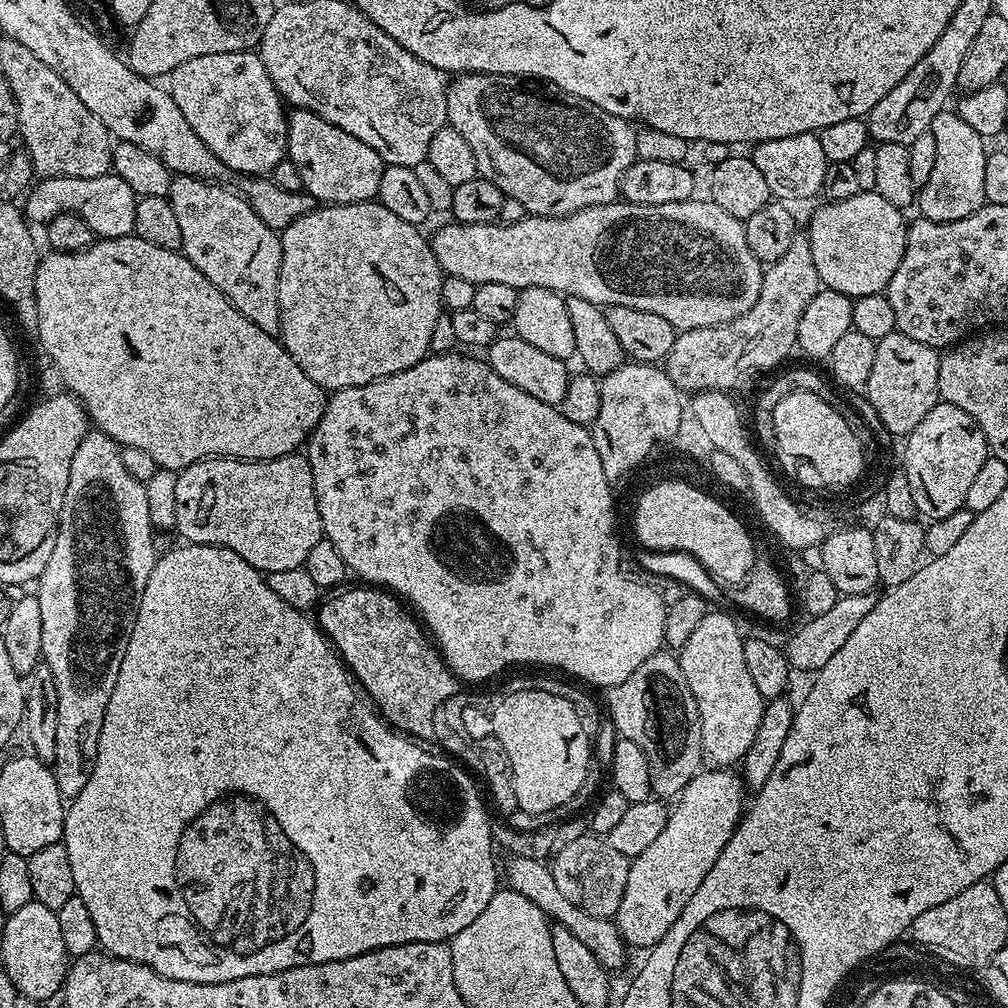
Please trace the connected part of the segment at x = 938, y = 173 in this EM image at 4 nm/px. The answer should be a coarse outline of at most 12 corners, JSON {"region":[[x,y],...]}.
{"region":[[955,110],[934,118],[936,161],[919,215],[954,222],[984,205],[989,149]]}

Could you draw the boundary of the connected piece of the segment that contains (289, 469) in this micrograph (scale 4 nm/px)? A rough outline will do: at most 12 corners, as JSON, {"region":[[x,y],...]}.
{"region":[[307,455],[199,460],[177,533],[265,574],[324,539]]}

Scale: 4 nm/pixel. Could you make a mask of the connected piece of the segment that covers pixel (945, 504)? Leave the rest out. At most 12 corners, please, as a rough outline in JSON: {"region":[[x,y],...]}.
{"region":[[939,403],[903,441],[929,521],[964,507],[990,455],[978,422]]}

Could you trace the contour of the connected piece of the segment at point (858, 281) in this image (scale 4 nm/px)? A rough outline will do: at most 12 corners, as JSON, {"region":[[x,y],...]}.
{"region":[[877,192],[824,202],[806,235],[821,285],[888,287],[909,221]]}

